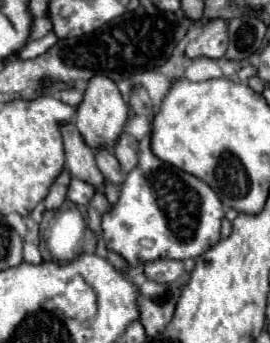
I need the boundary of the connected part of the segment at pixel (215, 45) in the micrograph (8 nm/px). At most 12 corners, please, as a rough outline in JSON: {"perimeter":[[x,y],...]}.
{"perimeter":[[223,20],[209,22],[185,48],[187,58],[223,58],[229,42]]}

